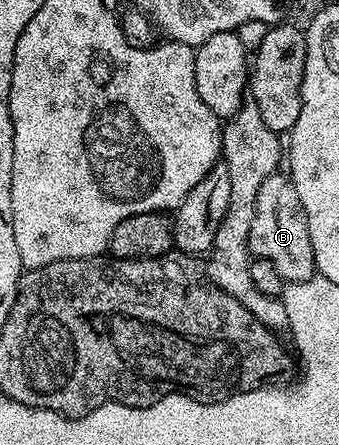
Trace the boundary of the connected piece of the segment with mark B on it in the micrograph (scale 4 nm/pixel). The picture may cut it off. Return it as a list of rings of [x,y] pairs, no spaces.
[[[277,172],[269,176],[269,180],[261,184],[261,192],[257,192],[257,212],[253,216],[253,228],[249,228],[249,248],[254,257],[273,260],[284,283],[304,282],[316,277],[313,240],[309,240],[305,208],[286,173]]]

